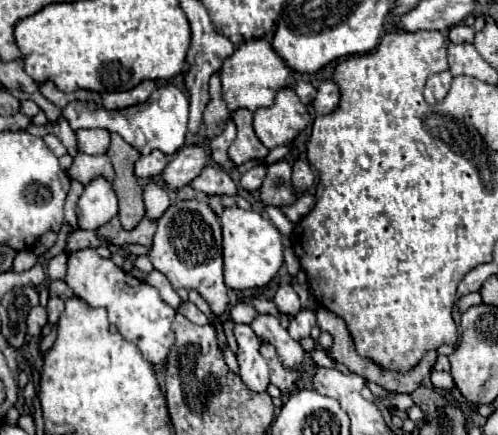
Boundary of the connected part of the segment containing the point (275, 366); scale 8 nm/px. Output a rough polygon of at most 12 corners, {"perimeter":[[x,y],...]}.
{"perimeter":[[270,343],[260,353],[268,359],[272,385],[282,393],[300,381],[302,371],[286,369]]}

